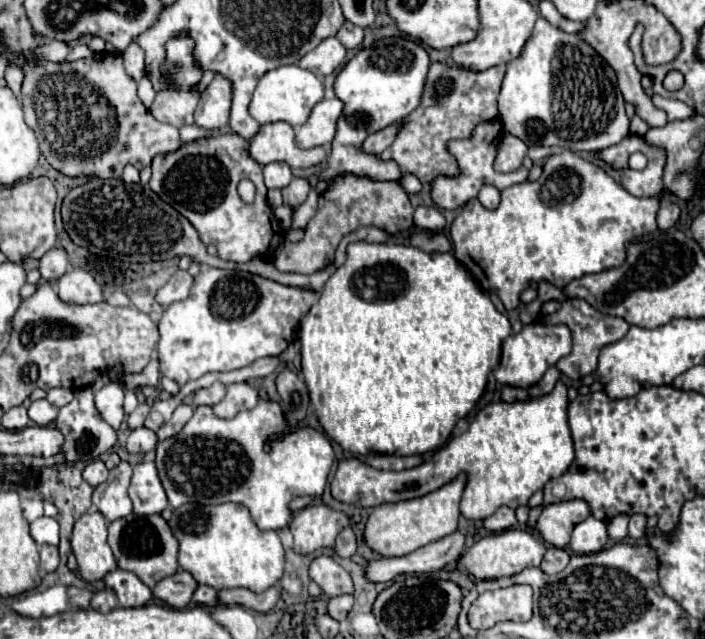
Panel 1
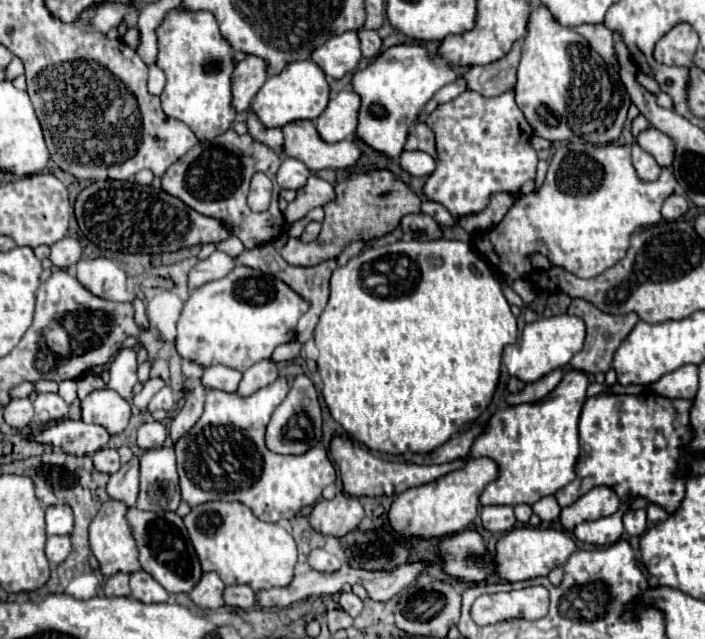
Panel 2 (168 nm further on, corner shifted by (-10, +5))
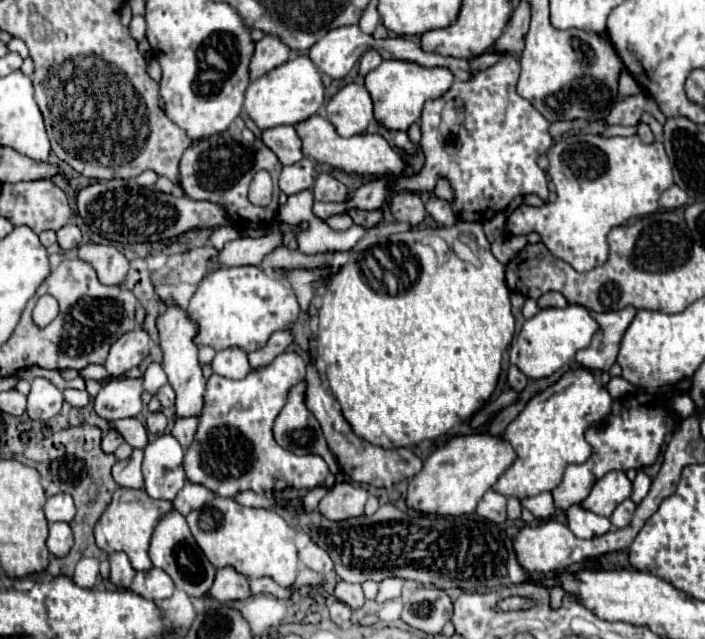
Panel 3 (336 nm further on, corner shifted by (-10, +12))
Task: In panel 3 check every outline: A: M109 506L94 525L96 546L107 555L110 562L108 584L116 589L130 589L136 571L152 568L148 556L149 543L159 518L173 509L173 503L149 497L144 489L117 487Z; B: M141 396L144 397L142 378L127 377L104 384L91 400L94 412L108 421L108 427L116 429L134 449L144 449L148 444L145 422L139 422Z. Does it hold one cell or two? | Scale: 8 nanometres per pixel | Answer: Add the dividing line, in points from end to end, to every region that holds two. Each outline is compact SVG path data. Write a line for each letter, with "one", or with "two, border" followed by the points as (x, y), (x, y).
A: two, border (107, 556), (112, 552), (122, 551), (136, 570)
B: two, border (138, 416), (119, 417), (108, 421)

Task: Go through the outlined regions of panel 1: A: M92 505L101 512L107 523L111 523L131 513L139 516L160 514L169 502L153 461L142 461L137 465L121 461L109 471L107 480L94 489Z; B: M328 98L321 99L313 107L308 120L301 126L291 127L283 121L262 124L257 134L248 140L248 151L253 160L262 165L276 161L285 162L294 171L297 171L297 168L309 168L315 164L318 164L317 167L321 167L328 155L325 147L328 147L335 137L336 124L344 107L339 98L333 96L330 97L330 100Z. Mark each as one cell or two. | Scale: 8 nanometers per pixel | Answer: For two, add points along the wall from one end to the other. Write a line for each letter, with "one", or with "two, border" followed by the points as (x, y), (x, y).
A: two, border (132, 465), (130, 483), (127, 488), (132, 512)
B: two, border (294, 127), (293, 138), (299, 147), (307, 148), (317, 145), (324, 147)

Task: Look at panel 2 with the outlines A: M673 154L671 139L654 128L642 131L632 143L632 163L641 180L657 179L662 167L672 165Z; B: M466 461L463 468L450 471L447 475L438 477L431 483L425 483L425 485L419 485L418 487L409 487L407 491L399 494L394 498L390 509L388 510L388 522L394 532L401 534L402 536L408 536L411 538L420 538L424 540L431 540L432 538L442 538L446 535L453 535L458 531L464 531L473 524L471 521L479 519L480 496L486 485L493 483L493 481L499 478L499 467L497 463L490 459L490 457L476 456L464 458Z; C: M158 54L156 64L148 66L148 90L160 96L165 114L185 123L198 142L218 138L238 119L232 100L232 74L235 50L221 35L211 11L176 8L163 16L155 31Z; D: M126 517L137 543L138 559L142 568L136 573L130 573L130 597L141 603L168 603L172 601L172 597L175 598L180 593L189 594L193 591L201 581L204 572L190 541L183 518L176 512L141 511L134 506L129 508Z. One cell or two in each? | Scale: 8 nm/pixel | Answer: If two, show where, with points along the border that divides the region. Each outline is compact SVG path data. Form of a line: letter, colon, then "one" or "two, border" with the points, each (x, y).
A: two, border (637, 141), (649, 154), (661, 167)
B: one
C: two, border (156, 63), (164, 73), (165, 78), (165, 84), (160, 96)
D: two, border (141, 570), (146, 570), (171, 597)

